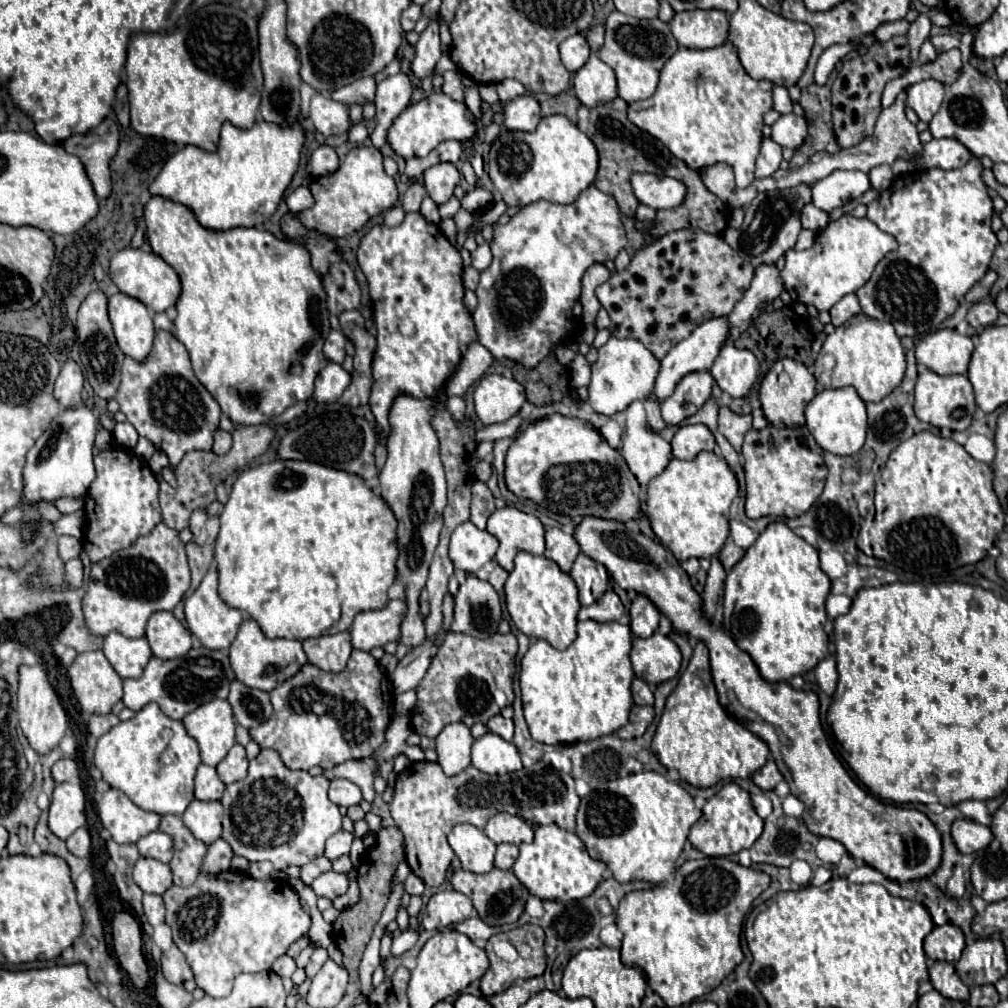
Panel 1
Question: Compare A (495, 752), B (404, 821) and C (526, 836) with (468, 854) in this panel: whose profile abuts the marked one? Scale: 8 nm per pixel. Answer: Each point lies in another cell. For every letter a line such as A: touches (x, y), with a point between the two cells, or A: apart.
A: apart
B: touches (454, 826)
C: touches (488, 837)

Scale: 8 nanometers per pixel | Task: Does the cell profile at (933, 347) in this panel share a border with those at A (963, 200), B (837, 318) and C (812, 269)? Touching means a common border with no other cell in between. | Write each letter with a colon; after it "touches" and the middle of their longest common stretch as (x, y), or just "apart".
A: touches (923, 335)
B: apart
C: apart

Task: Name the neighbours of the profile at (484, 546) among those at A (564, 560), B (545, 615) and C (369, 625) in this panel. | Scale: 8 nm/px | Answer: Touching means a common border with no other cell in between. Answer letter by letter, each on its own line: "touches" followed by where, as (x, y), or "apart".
A: apart
B: apart
C: apart

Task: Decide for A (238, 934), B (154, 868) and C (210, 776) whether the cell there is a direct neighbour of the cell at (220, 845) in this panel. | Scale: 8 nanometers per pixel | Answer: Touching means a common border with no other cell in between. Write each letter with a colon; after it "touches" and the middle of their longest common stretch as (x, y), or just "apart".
A: touches (216, 873)
B: apart
C: apart

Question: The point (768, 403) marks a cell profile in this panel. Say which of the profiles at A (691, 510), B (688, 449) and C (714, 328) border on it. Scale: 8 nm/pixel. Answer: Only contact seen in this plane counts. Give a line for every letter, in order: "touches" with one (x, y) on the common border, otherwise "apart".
A: apart
B: apart
C: apart

